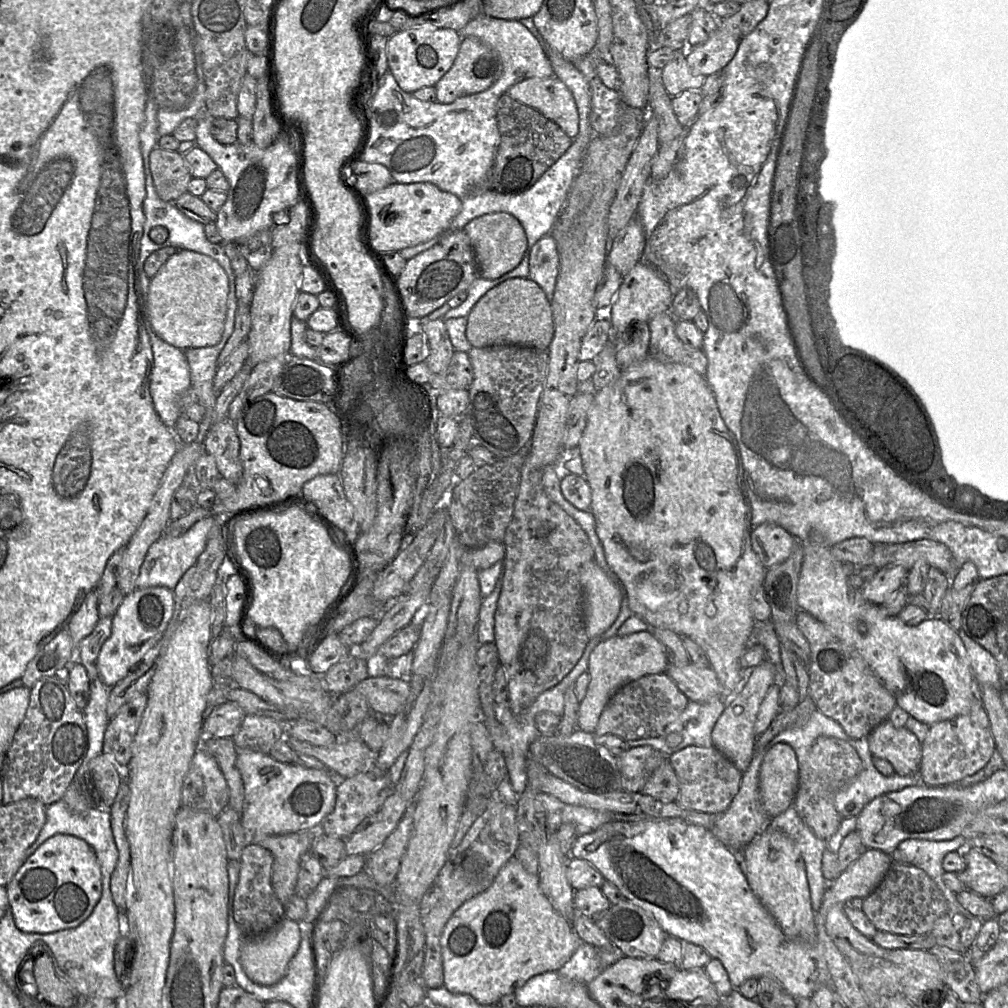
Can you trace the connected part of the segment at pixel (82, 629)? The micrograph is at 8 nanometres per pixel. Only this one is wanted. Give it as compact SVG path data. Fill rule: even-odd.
M91 590L84 598L80 608L78 611L72 616L71 620L69 621L67 630L72 638L73 645L75 647L75 654L76 654L76 649L79 643L81 642L82 639L87 637L95 628L99 617L98 613L98 603L99 603L99 598L98 594L96 593L96 590Z

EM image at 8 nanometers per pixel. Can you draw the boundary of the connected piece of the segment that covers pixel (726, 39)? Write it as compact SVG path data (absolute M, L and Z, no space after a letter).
M718 20L718 27L706 42L687 47L687 63L695 74L709 76L720 72L735 56L740 40L721 29Z

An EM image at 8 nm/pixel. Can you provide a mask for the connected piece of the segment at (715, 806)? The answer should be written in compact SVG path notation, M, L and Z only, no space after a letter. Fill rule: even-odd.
M688 746L672 754L669 763L679 784L679 793L674 801L682 808L720 814L728 809L740 789L743 774L714 746L709 748Z

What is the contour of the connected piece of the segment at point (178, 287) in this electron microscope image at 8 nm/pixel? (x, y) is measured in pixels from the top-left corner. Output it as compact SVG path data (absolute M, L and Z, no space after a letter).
M178 250L152 277L145 298L145 318L152 330L166 343L181 349L214 346L221 340L227 314L229 279L221 265L191 250Z

